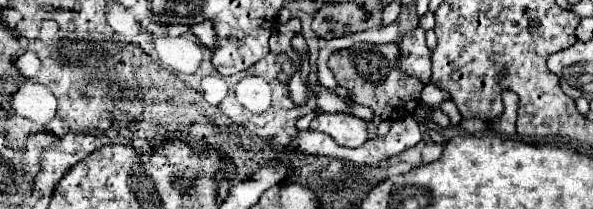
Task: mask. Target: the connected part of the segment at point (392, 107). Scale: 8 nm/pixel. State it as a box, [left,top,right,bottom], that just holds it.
[327,43,423,121]

